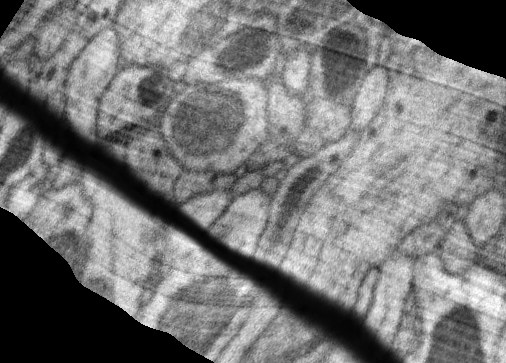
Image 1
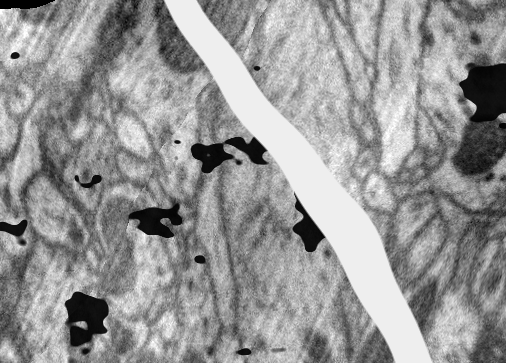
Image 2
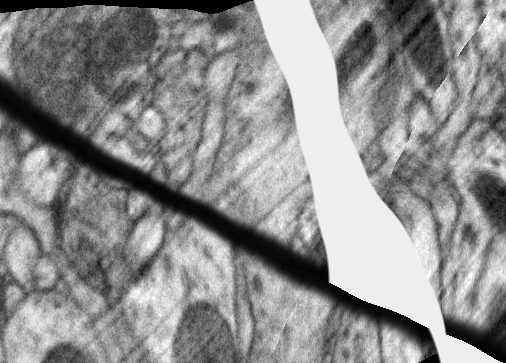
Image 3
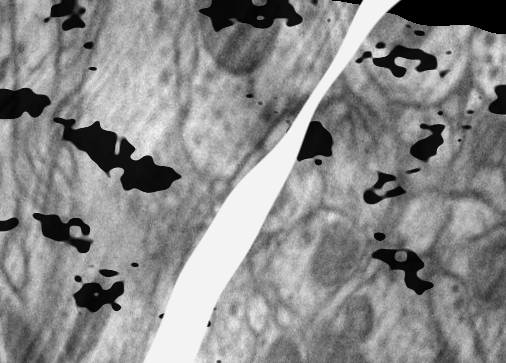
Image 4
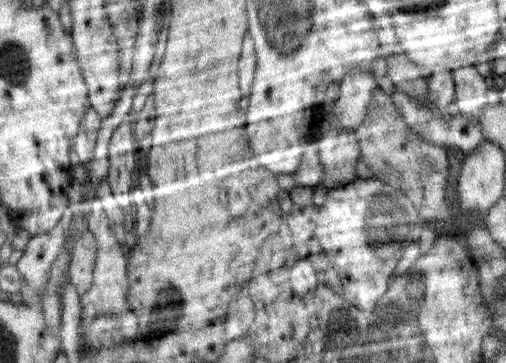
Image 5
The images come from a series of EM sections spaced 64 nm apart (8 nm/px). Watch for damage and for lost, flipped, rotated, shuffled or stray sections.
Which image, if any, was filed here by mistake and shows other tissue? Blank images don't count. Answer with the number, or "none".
none

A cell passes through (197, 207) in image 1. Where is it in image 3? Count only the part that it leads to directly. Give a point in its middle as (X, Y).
(143, 239)

